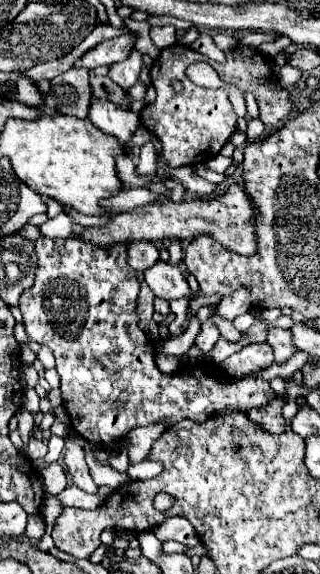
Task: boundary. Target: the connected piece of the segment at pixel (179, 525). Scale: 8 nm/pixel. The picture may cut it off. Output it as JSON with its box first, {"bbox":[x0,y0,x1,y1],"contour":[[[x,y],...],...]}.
{"bbox":[152,518,198,548],"contour":[[[166,518],[162,524],[158,524],[156,528],[152,529],[152,532],[156,534],[156,538],[161,542],[166,540],[176,540],[176,542],[182,542],[190,548],[198,546],[198,534],[194,532],[192,524],[184,518]]]}

